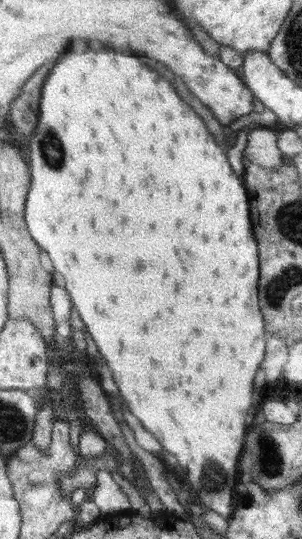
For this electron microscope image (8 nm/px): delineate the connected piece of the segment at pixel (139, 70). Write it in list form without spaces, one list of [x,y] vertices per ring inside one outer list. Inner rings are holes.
[[[86,48],[82,54],[66,52],[56,58],[54,66],[48,71],[40,88],[39,98],[36,127],[28,138],[28,167],[32,174],[26,201],[28,234],[39,248],[48,254],[48,258],[52,259],[54,274],[68,291],[86,332],[90,334],[98,352],[104,356],[108,368],[112,370],[112,378],[118,386],[120,396],[126,400],[130,414],[160,443],[161,455],[171,462],[172,467],[184,468],[187,487],[198,496],[200,504],[212,510],[218,519],[227,522],[234,503],[234,488],[241,479],[236,471],[236,462],[239,462],[242,438],[246,432],[244,420],[250,408],[252,378],[262,360],[266,340],[265,333],[262,338],[263,320],[256,304],[258,258],[256,242],[248,220],[250,202],[246,190],[230,169],[225,151],[216,144],[194,109],[178,98],[166,77],[140,64],[136,56],[112,52],[110,48],[98,48],[98,52]],[[54,148],[60,154],[58,160],[50,159],[54,156]]]

